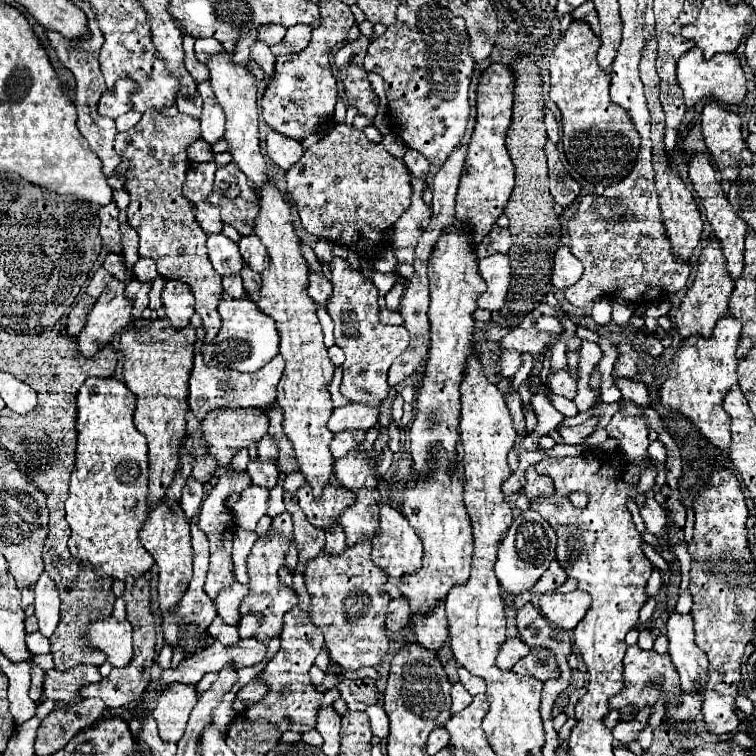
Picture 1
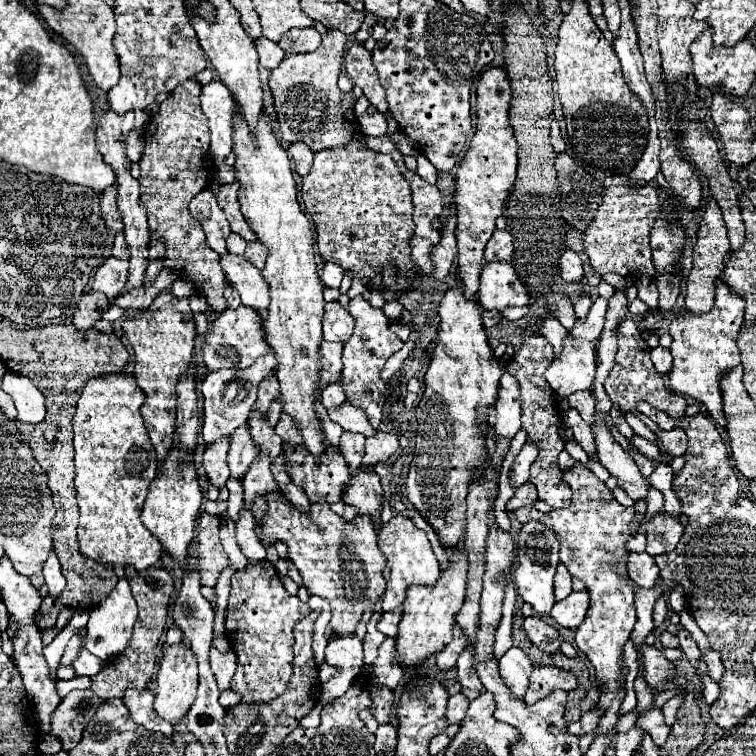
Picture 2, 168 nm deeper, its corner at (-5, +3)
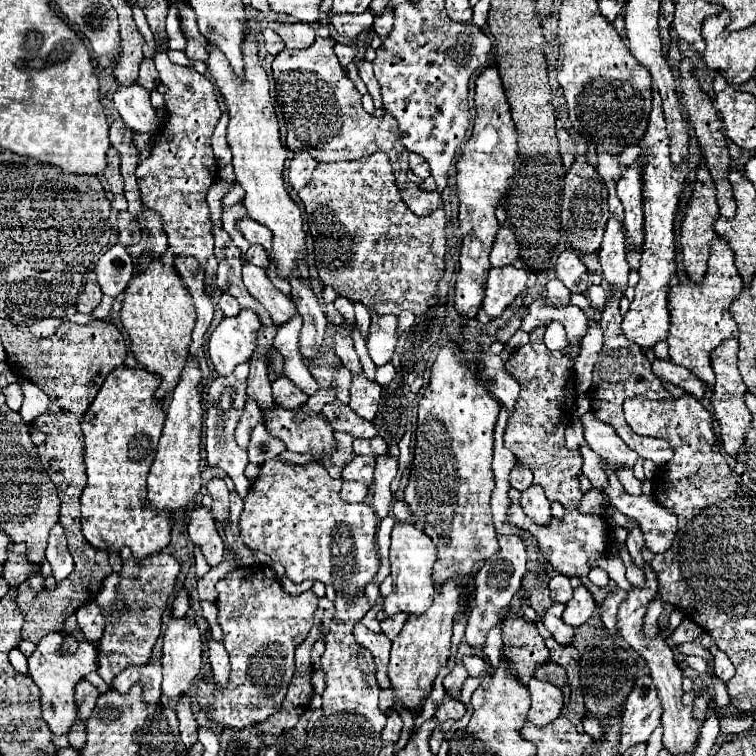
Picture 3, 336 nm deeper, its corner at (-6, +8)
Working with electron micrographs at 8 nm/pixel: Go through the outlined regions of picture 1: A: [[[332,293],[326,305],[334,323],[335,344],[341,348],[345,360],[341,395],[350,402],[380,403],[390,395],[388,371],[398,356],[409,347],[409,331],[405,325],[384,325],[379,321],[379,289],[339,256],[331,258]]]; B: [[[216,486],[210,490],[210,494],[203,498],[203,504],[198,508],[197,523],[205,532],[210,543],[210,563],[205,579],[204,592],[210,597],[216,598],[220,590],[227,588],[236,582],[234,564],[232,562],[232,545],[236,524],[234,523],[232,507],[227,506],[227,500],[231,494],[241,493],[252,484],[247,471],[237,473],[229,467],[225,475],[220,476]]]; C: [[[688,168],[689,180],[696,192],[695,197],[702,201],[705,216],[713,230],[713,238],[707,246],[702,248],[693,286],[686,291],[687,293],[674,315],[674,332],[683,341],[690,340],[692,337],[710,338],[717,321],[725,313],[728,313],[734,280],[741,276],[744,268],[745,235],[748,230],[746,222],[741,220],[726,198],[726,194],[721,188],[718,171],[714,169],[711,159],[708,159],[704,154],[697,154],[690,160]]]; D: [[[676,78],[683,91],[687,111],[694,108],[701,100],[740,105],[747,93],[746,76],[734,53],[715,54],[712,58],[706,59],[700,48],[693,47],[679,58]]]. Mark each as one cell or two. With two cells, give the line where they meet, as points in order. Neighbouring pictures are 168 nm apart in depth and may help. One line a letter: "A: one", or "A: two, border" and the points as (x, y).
A: one
B: one
C: two, border (713, 238), (719, 243), (725, 258), (726, 270), (733, 280)
D: one

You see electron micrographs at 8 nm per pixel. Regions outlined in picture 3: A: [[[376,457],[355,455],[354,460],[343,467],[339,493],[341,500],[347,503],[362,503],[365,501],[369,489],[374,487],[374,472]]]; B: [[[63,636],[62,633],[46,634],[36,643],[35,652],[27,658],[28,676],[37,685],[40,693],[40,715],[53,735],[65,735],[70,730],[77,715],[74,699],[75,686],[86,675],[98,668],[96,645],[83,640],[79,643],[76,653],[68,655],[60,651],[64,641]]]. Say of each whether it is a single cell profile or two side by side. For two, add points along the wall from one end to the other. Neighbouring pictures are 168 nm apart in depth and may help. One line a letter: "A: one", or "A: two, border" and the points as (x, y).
A: two, border (342, 482), (359, 482), (368, 489)
B: one

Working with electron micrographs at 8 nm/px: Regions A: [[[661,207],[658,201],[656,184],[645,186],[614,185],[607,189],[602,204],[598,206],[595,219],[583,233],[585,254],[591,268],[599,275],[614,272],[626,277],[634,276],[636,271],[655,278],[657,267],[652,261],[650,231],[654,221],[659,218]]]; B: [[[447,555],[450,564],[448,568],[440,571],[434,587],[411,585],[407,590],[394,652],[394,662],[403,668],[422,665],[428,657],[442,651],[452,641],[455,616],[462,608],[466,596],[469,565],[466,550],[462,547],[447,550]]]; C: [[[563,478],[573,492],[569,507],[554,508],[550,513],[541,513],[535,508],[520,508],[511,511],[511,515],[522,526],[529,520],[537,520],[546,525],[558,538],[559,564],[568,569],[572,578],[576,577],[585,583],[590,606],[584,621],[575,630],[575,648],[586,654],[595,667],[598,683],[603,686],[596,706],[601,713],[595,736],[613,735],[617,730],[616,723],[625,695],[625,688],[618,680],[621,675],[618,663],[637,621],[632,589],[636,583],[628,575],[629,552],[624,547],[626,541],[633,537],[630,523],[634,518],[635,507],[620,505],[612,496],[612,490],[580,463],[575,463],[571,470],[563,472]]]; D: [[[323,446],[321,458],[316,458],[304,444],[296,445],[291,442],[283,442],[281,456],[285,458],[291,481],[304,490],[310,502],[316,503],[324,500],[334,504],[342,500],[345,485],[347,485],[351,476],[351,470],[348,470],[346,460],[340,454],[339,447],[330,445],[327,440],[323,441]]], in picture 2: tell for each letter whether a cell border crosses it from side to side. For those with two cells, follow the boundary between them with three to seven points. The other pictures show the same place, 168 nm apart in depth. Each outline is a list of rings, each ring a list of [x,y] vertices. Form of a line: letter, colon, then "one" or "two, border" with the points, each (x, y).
A: one
B: one
C: one
D: one

